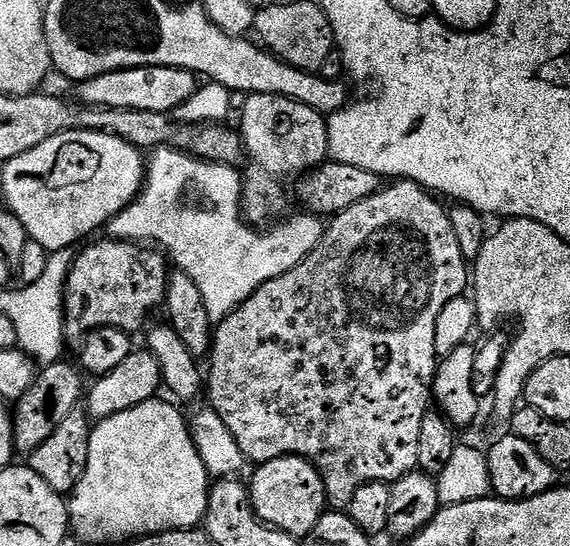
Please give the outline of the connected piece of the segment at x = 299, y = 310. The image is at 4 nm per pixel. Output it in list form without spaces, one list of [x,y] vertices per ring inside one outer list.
[[[396,181],[376,195],[366,197],[366,201],[350,205],[350,209],[329,222],[332,224],[325,229],[320,244],[317,242],[302,262],[294,265],[294,269],[266,281],[266,285],[258,288],[238,310],[230,312],[222,322],[215,324],[210,356],[212,368],[206,371],[206,399],[212,410],[222,417],[226,429],[230,429],[230,437],[238,441],[238,449],[242,449],[249,464],[269,463],[283,455],[300,455],[309,459],[322,477],[327,502],[333,508],[346,509],[362,485],[391,485],[420,466],[418,437],[422,434],[422,417],[430,409],[438,370],[434,325],[438,321],[438,313],[446,309],[446,301],[461,298],[467,292],[464,290],[470,287],[469,260],[464,258],[458,237],[454,237],[451,214],[446,207],[444,211],[439,201],[435,194],[429,193],[419,183]]]

